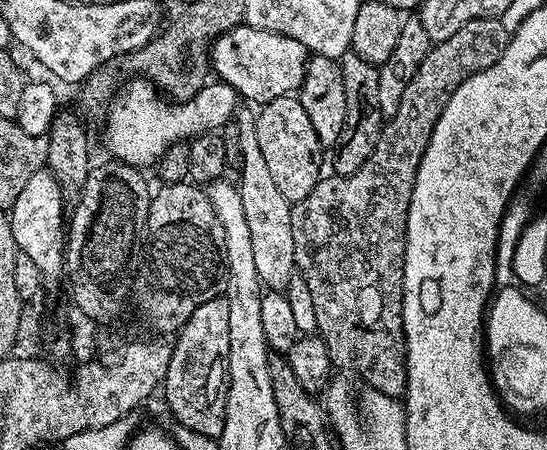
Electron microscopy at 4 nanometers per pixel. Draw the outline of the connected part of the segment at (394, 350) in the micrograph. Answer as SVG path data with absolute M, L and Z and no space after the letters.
M486 16L473 22L465 22L465 26L461 26L461 30L457 30L457 34L452 34L450 38L445 38L445 42L440 44L432 43L429 54L425 54L425 62L421 62L417 74L413 74L405 86L405 95L403 95L401 103L397 106L397 114L386 117L383 131L380 132L377 138L377 146L373 150L373 154L369 154L365 166L361 166L361 170L357 170L348 176L324 175L320 179L319 184L313 186L311 193L303 200L298 200L292 207L295 266L298 275L303 276L305 280L305 286L309 286L309 295L313 298L313 314L317 314L317 334L327 343L327 353L332 365L336 369L344 368L345 371L352 372L355 376L360 376L367 383L364 385L368 389L380 392L386 396L399 398L407 390L407 369L405 367L407 343L403 340L403 259L405 258L405 242L407 241L407 211L409 210L409 202L411 201L413 186L417 178L417 170L421 166L421 158L425 154L425 146L429 146L429 138L433 134L433 126L437 126L437 118L441 118L441 114L445 110L453 90L457 90L457 86L461 86L461 82L465 82L465 78L469 78L473 74L493 66L493 62L497 62L497 58L501 58L501 54L505 54L505 46L508 39L509 33L502 26L501 20L493 16Z

